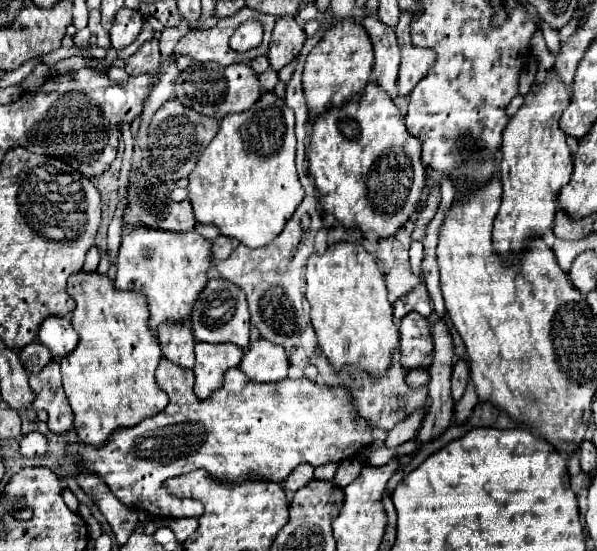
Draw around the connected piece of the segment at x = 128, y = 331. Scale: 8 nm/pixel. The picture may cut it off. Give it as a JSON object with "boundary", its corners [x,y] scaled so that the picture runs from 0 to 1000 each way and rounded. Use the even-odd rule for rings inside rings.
{"boundary":[[[132,492],[112,510],[112,532],[126,543],[129,557],[119,568],[119,586],[132,604],[132,626],[99,652],[106,677],[106,706],[116,721],[126,753],[126,779],[132,800],[149,808],[169,808],[179,800],[183,786],[196,775],[216,775],[229,764],[276,742],[283,721],[266,702],[260,688],[260,670],[270,652],[270,626],[263,604],[250,593],[250,554],[240,532],[199,528],[179,499],[166,492]]]}

